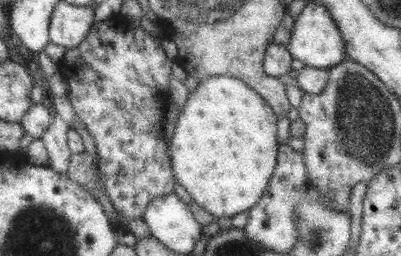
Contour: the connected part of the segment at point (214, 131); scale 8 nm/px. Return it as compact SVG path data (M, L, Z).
M219 75L199 81L199 87L189 95L183 109L185 111L179 119L171 143L176 178L193 201L216 219L248 211L267 191L269 179L277 167L280 147L277 142L278 117L272 107L243 80Z

